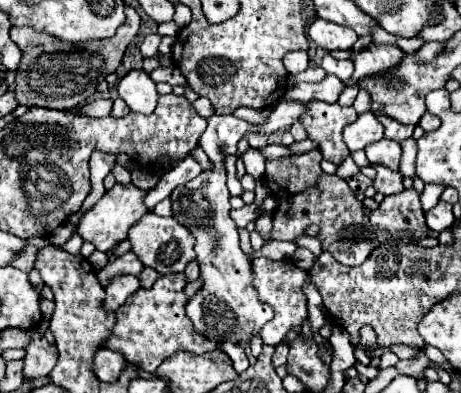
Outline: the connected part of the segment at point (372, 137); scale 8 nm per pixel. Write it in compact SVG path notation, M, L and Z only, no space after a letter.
M365 112L365 114L359 114L359 118L353 124L345 126L343 140L351 152L365 150L367 144L383 138L383 130L385 128L375 120L373 112Z

